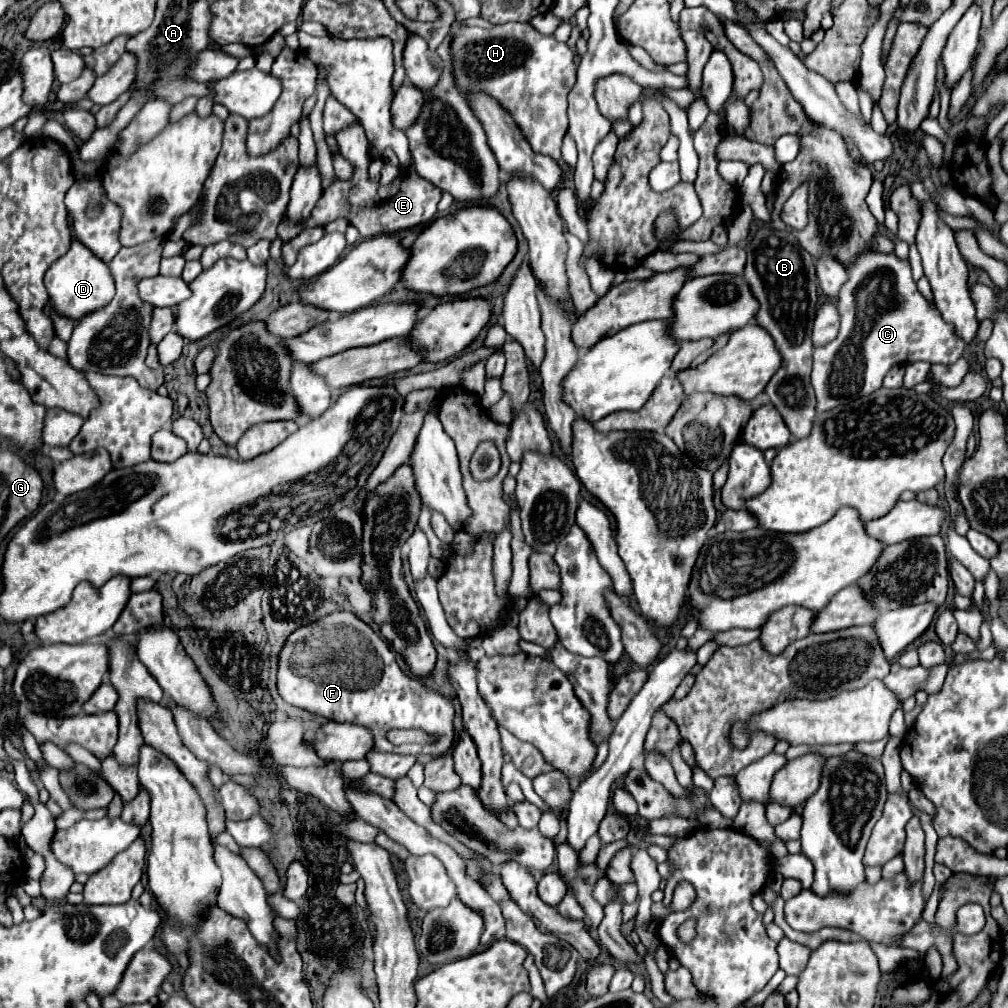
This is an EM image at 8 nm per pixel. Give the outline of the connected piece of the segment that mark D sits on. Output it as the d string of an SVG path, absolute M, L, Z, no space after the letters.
M73 240L67 254L63 254L63 258L57 258L47 268L45 288L49 292L55 310L73 320L79 320L83 314L103 308L115 296L115 282L111 278L109 264L91 254L91 250L87 250L87 246L83 246L79 240Z

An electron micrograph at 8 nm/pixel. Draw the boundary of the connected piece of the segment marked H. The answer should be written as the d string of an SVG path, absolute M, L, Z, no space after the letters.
M507 22L491 28L459 28L453 34L453 74L463 92L483 90L499 100L499 104L519 124L523 136L527 136L533 150L553 160L561 158L561 142L567 132L567 94L575 84L577 66L573 62L573 50L567 42L557 42L553 36L537 32L531 24Z

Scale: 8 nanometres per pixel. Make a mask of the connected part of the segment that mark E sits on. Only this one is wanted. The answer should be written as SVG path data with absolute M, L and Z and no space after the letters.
M361 124L347 126L335 138L339 142L339 148L345 160L353 164L353 176L349 180L335 178L333 184L329 184L323 190L319 202L315 204L315 210L311 210L311 218L307 218L303 226L291 226L291 220L283 216L281 224L277 226L277 236L283 242L293 240L305 228L325 226L333 222L335 218L345 218L349 224L353 224L359 230L361 238L373 238L379 234L393 234L405 228L413 228L417 224L425 224L435 216L437 204L441 200L441 190L433 186L431 182L427 182L425 178L421 178L417 170L413 168L413 164L409 164L407 168L401 168L395 182L383 186L379 182L369 180L369 164L373 158L369 154L369 142L367 142L363 126Z

